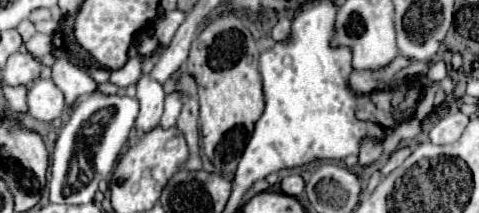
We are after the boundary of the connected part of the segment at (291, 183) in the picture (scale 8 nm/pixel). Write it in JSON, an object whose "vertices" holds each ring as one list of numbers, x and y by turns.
{"vertices":[[291,175,291,177,285,177,285,179,281,181,281,189,283,189,283,193,287,193,287,195,291,195,291,197,297,197,297,195,303,193,305,181,303,181,301,175]]}

